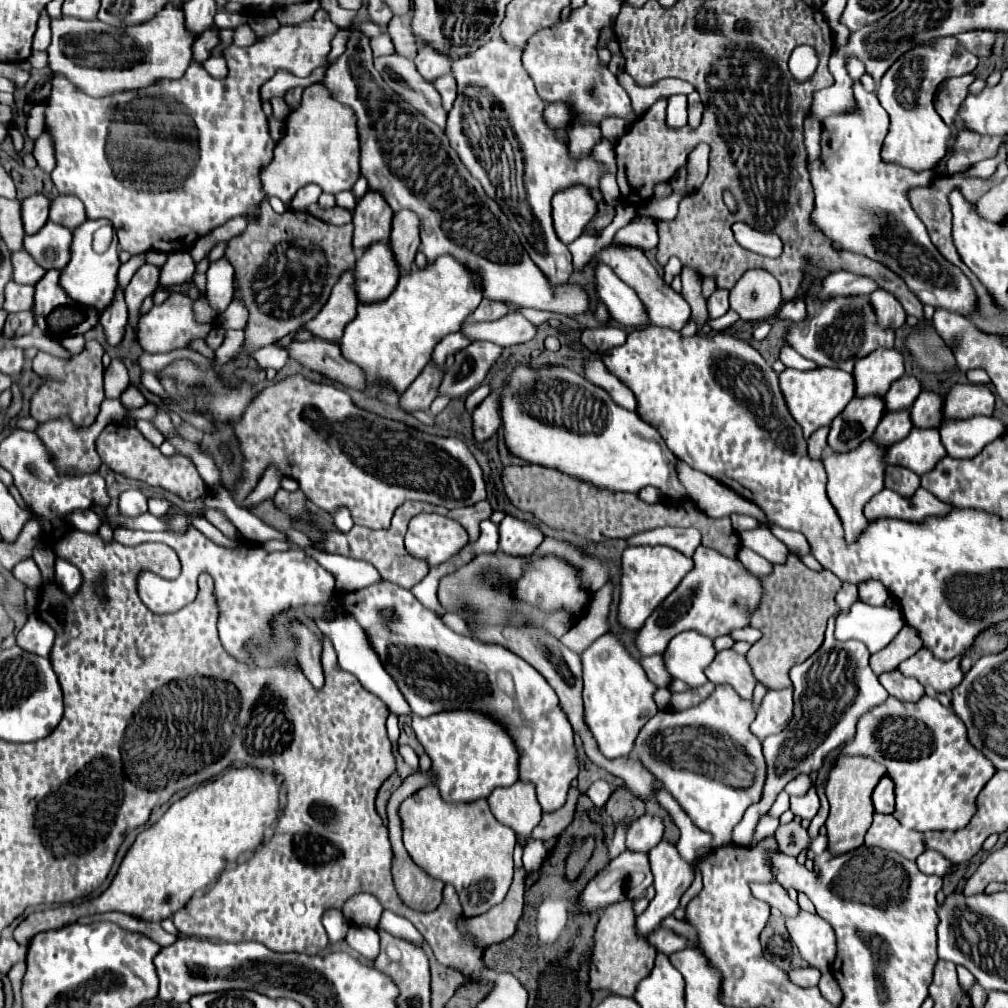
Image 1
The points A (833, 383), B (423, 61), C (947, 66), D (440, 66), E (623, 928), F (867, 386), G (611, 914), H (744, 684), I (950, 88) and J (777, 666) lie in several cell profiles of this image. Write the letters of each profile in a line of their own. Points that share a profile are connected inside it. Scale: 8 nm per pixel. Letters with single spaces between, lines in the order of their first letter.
A
B D
C
E G
F
H
I
J

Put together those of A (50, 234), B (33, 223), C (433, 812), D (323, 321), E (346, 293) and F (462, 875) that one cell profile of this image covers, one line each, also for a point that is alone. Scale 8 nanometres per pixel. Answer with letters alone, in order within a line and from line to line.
A
B
C F
D E

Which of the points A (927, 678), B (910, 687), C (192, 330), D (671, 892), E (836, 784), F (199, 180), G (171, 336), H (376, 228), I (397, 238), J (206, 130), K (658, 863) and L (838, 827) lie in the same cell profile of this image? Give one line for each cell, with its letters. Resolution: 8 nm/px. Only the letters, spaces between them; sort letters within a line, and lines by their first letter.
A
B
C G
D K
E L
F J
H
I

